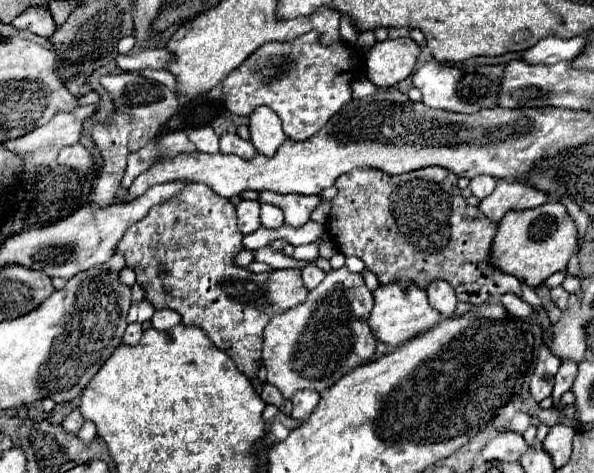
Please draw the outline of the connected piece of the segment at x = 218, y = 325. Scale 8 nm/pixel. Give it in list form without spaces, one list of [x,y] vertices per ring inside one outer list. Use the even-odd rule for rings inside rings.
[[[191,183],[175,201],[167,201],[167,205],[155,205],[151,213],[139,225],[133,225],[119,241],[115,253],[123,253],[127,259],[127,267],[135,267],[139,277],[137,283],[145,287],[145,299],[153,303],[155,309],[175,309],[183,317],[183,325],[195,325],[205,331],[205,335],[215,343],[217,349],[225,351],[237,369],[241,369],[249,379],[258,372],[263,349],[263,329],[275,317],[293,309],[307,297],[307,289],[301,279],[301,269],[277,269],[265,273],[265,279],[253,279],[245,269],[235,267],[231,259],[241,249],[241,231],[237,229],[235,207],[215,195],[211,187],[203,183]],[[263,297],[269,299],[269,305],[263,305]]]

